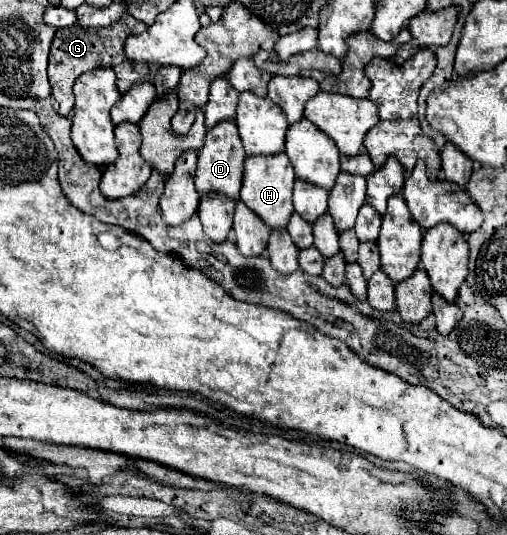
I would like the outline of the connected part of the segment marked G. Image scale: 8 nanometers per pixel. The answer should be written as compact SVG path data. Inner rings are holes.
M123 16L125 22L113 22L109 26L103 26L103 28L83 28L81 24L73 24L73 26L67 26L67 28L59 28L55 32L55 38L51 42L51 52L49 52L49 82L51 82L51 96L57 100L59 104L59 112L63 116L69 116L71 108L73 108L73 84L75 80L87 72L87 70L93 70L93 68L113 68L115 74L117 74L117 88L121 94L125 94L135 82L139 80L151 80L151 72L149 72L149 66L145 62L135 62L131 58L127 58L123 46L125 46L125 40L131 36L131 34L139 34L143 32L147 26L135 18L127 18Z

